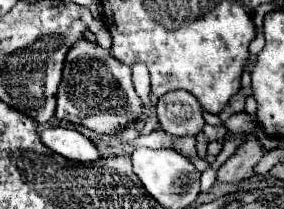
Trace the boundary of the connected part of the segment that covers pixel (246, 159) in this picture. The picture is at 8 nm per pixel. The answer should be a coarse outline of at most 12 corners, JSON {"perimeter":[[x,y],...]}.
{"perimeter":[[249,136],[219,168],[219,182],[241,182],[255,174],[265,150]]}

